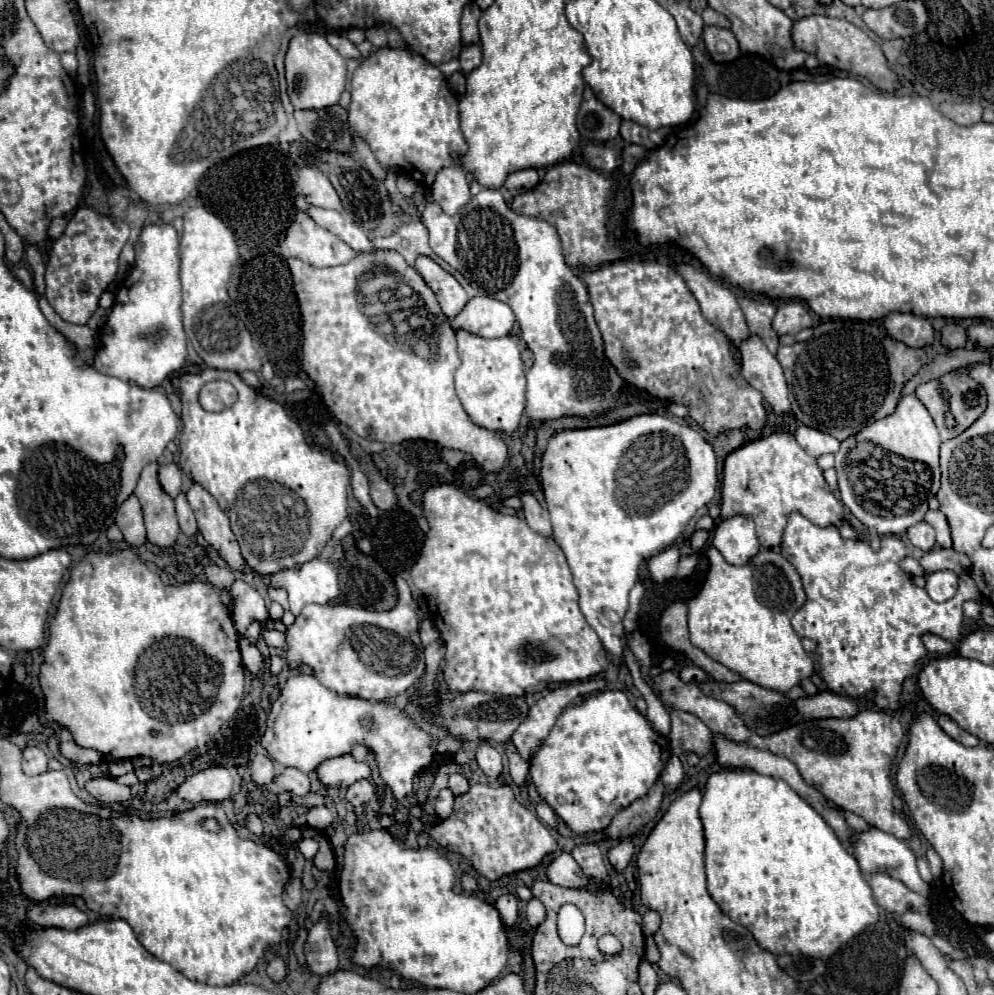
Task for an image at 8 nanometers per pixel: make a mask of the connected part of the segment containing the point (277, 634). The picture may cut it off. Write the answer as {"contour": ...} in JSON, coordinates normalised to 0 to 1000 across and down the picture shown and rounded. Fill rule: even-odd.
{"contour":[[[267,633],[265,641],[267,641],[269,649],[279,649],[283,653],[289,653],[289,643],[287,643],[287,637],[283,633]]]}

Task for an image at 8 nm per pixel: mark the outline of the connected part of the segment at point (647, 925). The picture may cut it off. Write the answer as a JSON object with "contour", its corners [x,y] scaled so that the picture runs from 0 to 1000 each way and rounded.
{"contour":[[[657,915],[649,917],[649,921],[647,921],[647,937],[649,939],[659,939],[663,935],[663,929],[665,929],[665,921],[661,917],[657,917]]]}

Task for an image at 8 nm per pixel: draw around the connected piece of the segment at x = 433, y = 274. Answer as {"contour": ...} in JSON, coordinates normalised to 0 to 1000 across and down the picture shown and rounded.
{"contour":[[[422,257],[420,259],[420,271],[426,277],[428,285],[438,293],[446,316],[452,322],[458,320],[472,302],[466,287],[452,273],[448,273],[442,265],[438,265],[434,259]]]}

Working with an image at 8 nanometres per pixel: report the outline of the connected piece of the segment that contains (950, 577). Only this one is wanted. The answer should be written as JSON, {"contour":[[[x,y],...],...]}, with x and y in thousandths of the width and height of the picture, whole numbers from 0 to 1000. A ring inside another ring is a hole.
{"contour":[[[957,573],[939,575],[939,577],[933,579],[931,593],[941,605],[953,605],[963,595],[963,577],[957,575]]]}

